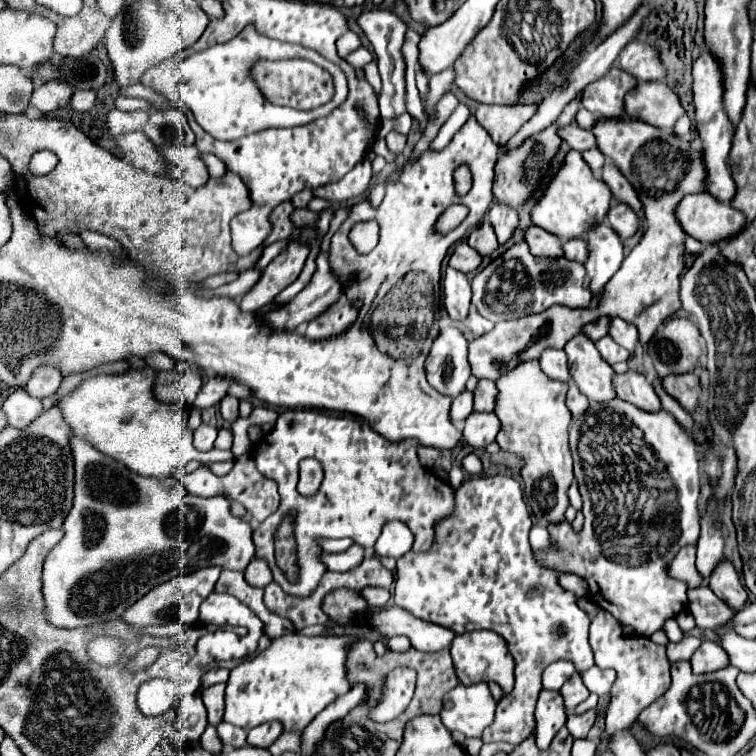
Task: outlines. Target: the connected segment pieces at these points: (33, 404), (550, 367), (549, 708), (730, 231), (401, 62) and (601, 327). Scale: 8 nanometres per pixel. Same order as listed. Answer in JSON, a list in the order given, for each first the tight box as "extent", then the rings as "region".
[{"extent":[3,389,43,429],"region":[[[17,389],[5,399],[3,411],[7,413],[11,427],[25,429],[27,425],[31,425],[31,421],[35,421],[35,417],[39,417],[39,413],[43,413],[43,407],[41,401],[27,395],[25,389]]]},{"extent":[541,349,571,383],"region":[[[547,349],[541,355],[541,367],[547,373],[547,377],[563,381],[563,383],[571,383],[571,373],[569,373],[569,365],[567,365],[567,355],[565,351],[555,351],[555,349]]]},{"extent":[535,689,567,751],"region":[[[549,689],[541,691],[539,701],[537,701],[537,709],[535,709],[535,719],[537,719],[535,743],[541,751],[549,749],[555,733],[567,721],[567,711],[565,711],[563,697],[559,691],[549,691]]]},{"extent":[677,193,747,245],"region":[[[709,193],[687,195],[677,207],[677,219],[685,233],[703,245],[719,245],[735,239],[747,227],[747,217]]]},{"extent":[357,11,407,119],"region":[[[371,11],[363,13],[357,23],[369,37],[369,41],[375,47],[377,53],[377,65],[379,73],[383,79],[383,91],[379,95],[379,107],[381,107],[381,117],[383,119],[395,119],[405,111],[405,59],[403,59],[403,43],[405,43],[405,31],[407,25],[393,15],[393,11]]]},{"extent":[583,317,611,341],"region":[[[601,317],[601,319],[585,325],[585,327],[583,327],[583,333],[589,335],[593,341],[597,341],[599,337],[605,337],[605,335],[607,335],[609,325],[611,325],[611,317]]]}]

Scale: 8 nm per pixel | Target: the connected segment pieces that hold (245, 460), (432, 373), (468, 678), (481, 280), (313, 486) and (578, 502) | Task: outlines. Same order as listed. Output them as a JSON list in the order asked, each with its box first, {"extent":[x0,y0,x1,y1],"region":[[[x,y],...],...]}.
[{"extent":[211,455,279,521],"region":[[[241,455],[235,467],[223,477],[211,477],[211,493],[243,503],[253,513],[255,521],[265,521],[279,507],[279,493],[275,481],[261,475],[249,455]]]},{"extent":[425,329,471,397],"region":[[[441,329],[425,361],[425,369],[429,385],[439,393],[457,397],[461,391],[465,391],[471,367],[467,363],[467,339],[459,329]]]},{"extent":[450,631,515,693],"region":[[[471,631],[457,635],[451,643],[450,653],[461,683],[472,685],[479,681],[495,681],[505,693],[511,693],[515,683],[515,661],[507,649],[507,641],[495,631]]]},{"extent":[473,243,593,311],"region":[[[521,243],[521,245],[513,245],[509,251],[505,251],[499,259],[495,259],[485,271],[481,271],[475,279],[473,279],[473,291],[479,289],[479,295],[473,297],[473,303],[475,305],[487,305],[485,303],[485,285],[489,281],[489,277],[507,261],[519,261],[523,267],[525,267],[525,275],[529,275],[529,287],[531,287],[531,293],[533,293],[533,311],[545,311],[547,307],[551,305],[567,305],[567,307],[587,307],[593,299],[591,291],[583,287],[583,279],[585,279],[585,267],[577,261],[569,261],[565,257],[559,257],[559,259],[547,259],[547,257],[533,257],[529,253],[529,247],[527,243]]]},{"extent":[298,458,323,497],"region":[[[306,458],[300,462],[298,491],[307,497],[313,496],[323,480],[323,469],[315,458]]]},{"extent":[568,479,583,510],"region":[[[574,479],[568,490],[570,505],[577,510],[582,510],[583,502],[579,492],[577,479]]]}]

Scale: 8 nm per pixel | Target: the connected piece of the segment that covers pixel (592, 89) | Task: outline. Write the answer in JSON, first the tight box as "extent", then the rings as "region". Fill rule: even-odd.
{"extent":[583,67,635,117],"region":[[[611,67],[605,77],[587,85],[583,91],[583,107],[597,117],[621,117],[625,115],[625,95],[635,85],[635,77],[629,77],[629,73],[619,67]]]}

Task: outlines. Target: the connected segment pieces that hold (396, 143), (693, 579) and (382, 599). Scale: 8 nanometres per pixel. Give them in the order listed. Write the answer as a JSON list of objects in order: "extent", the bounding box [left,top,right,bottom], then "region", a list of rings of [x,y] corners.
[{"extent":[385,131,407,153],"region":[[[391,131],[391,133],[387,133],[385,141],[387,141],[387,147],[389,147],[393,153],[401,153],[403,147],[405,147],[405,143],[407,143],[407,137],[401,135],[401,133],[397,133],[397,131]]]},{"extent":[669,547,703,588],"region":[[[683,547],[669,566],[669,575],[685,581],[690,588],[699,587],[703,578],[695,569],[695,547]]]},{"extent":[361,587,391,607],"region":[[[367,587],[367,589],[363,589],[361,595],[371,607],[385,607],[391,599],[391,593],[387,589],[379,589],[379,587]]]}]

